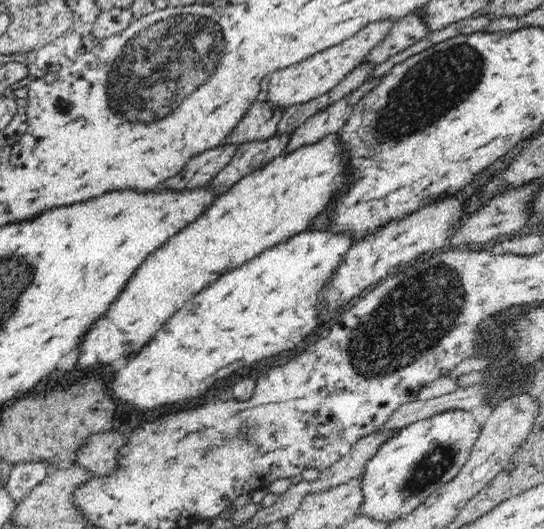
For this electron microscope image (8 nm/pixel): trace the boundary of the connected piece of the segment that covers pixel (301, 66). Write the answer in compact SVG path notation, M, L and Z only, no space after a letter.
M394 19L372 22L341 44L322 50L322 52L318 52L306 60L274 71L268 86L268 102L286 108L310 102L310 100L330 92L332 88L338 86L348 73L364 62L368 54L371 54L371 51L389 34L395 22Z

